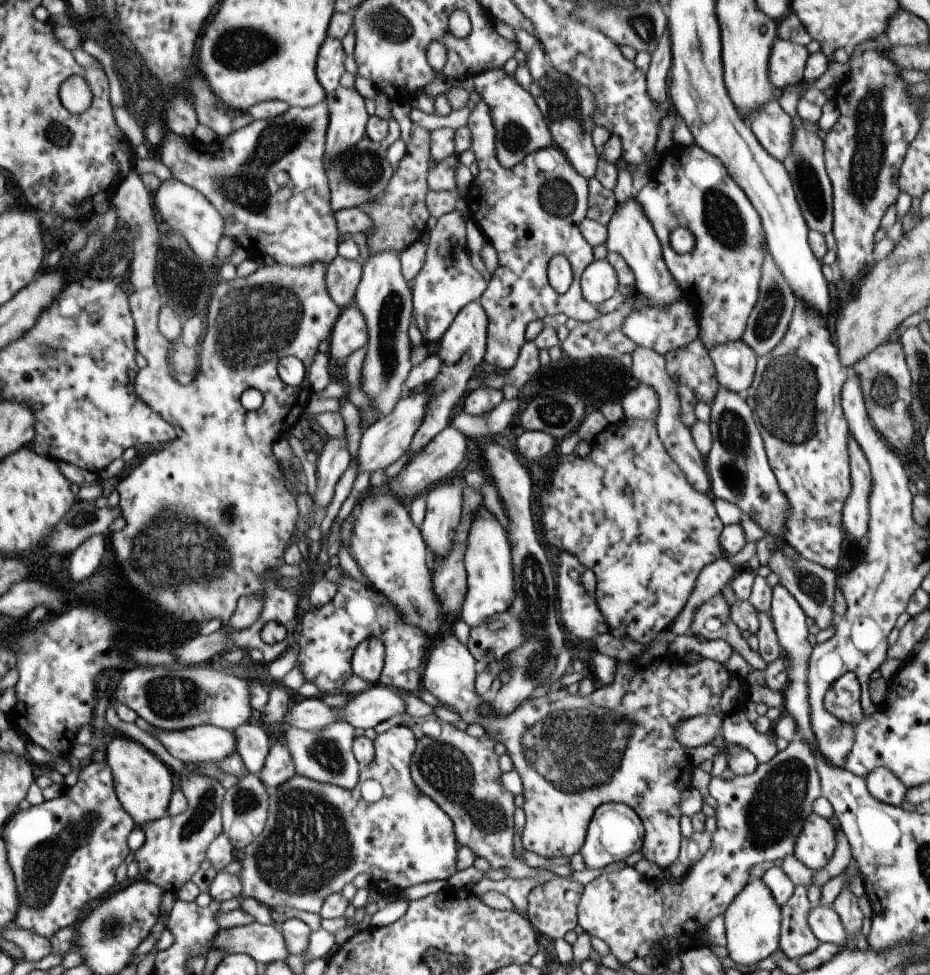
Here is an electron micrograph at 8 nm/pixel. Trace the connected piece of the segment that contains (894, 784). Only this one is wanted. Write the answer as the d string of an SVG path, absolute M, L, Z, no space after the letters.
M876 766L865 776L867 790L881 802L900 806L904 800L906 786L886 766Z

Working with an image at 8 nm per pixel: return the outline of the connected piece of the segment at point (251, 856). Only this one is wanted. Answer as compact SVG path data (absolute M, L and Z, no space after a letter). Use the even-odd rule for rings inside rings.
M391 725L372 740L373 760L360 768L357 784L351 789L318 783L293 775L282 785L268 793L268 807L263 830L241 852L240 893L235 897L235 909L241 900L253 898L270 908L284 906L295 909L297 915L318 913L321 903L360 872L370 874L371 883L377 890L405 890L411 885L431 881L447 881L455 874L455 855L459 848L454 837L451 819L428 796L425 796L410 777L410 760L416 747L416 738L405 725ZM365 780L375 780L382 788L381 798L367 802L359 793Z

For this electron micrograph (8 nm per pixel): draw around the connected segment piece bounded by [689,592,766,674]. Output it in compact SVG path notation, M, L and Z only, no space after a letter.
M721 592L697 607L692 616L689 634L703 640L721 639L729 643L746 664L763 674L766 663L757 652L751 650L740 635L740 630L730 620L730 608L725 603Z

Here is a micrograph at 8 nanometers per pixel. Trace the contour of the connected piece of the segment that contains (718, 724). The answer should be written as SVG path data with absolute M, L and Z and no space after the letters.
M697 715L680 721L675 727L677 742L685 749L694 749L709 744L722 733L722 716Z

